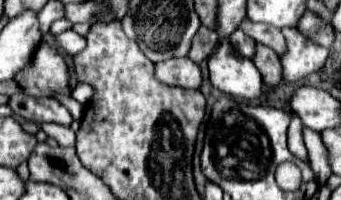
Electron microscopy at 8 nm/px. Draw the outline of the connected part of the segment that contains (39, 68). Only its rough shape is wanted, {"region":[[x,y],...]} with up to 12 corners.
{"region":[[50,45],[16,75],[32,97],[68,93],[68,67]]}

